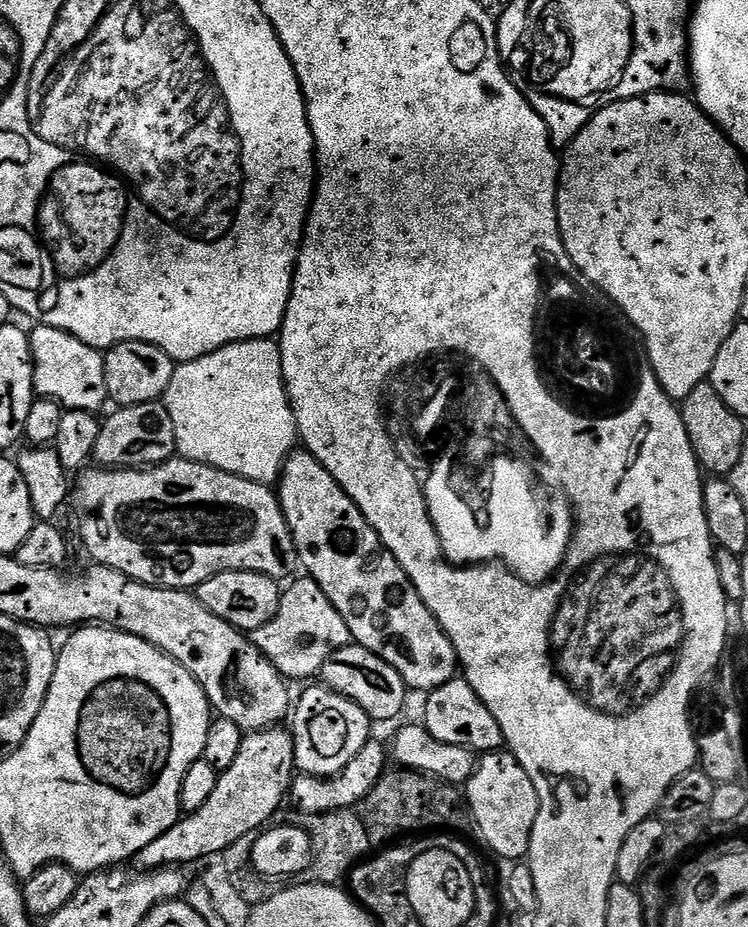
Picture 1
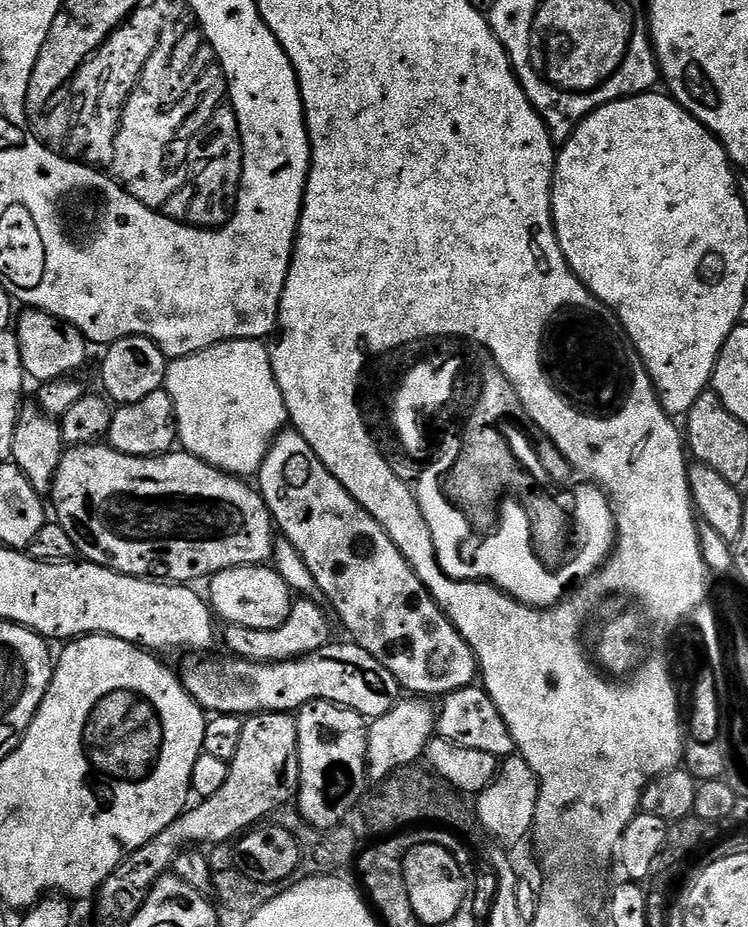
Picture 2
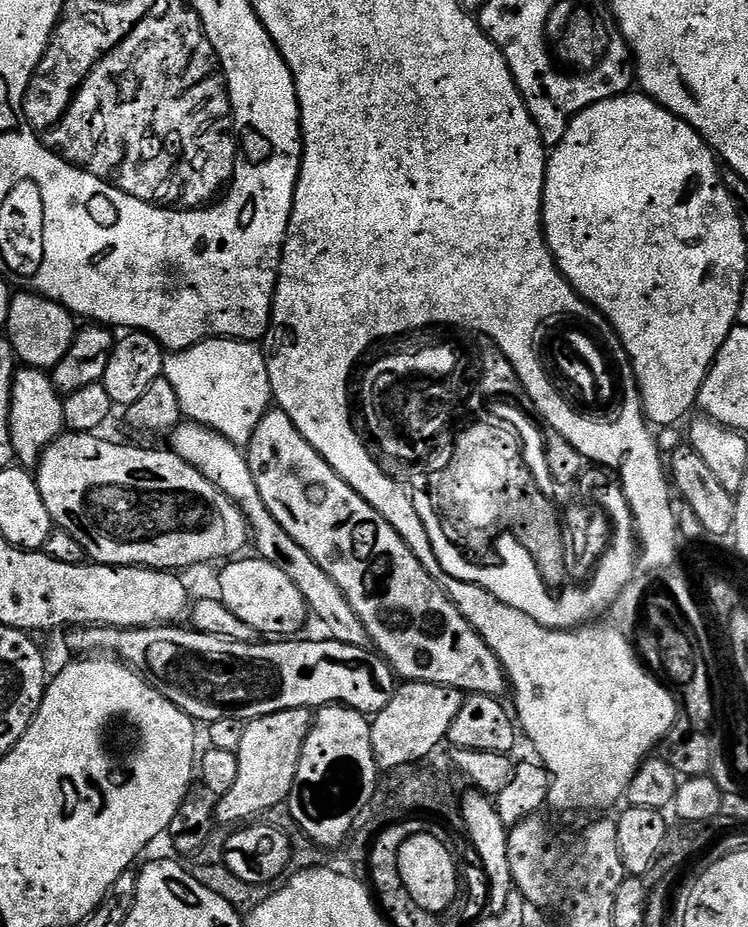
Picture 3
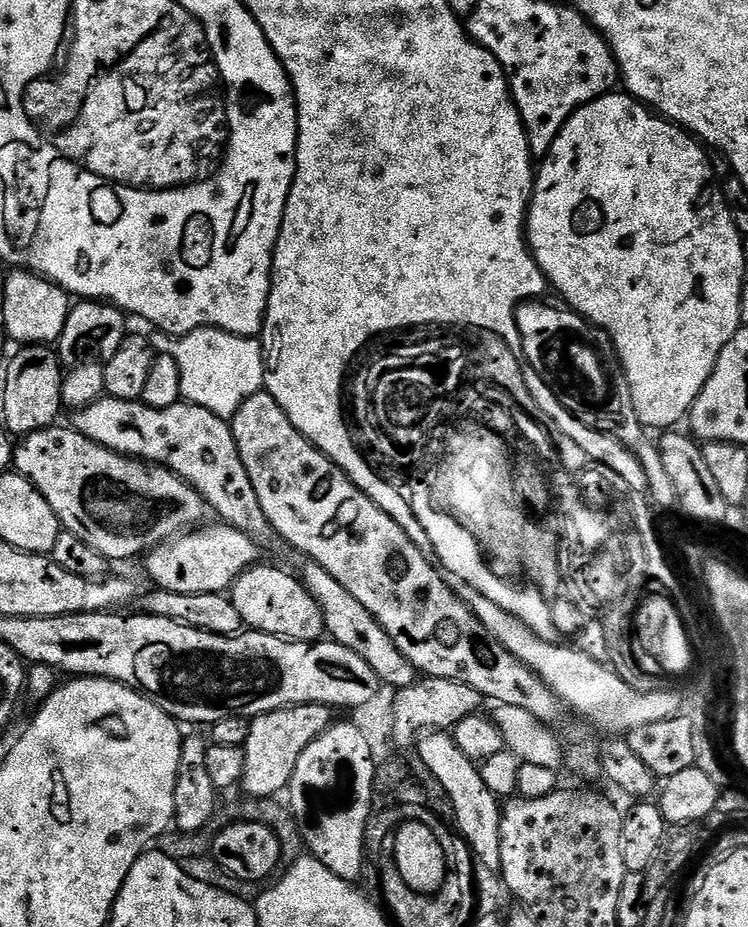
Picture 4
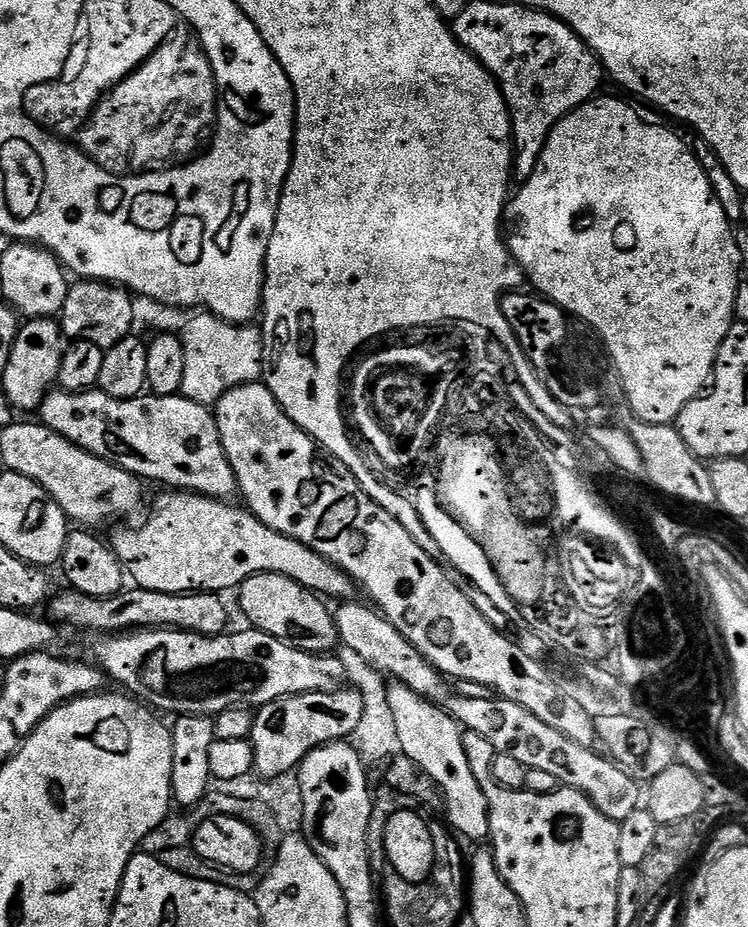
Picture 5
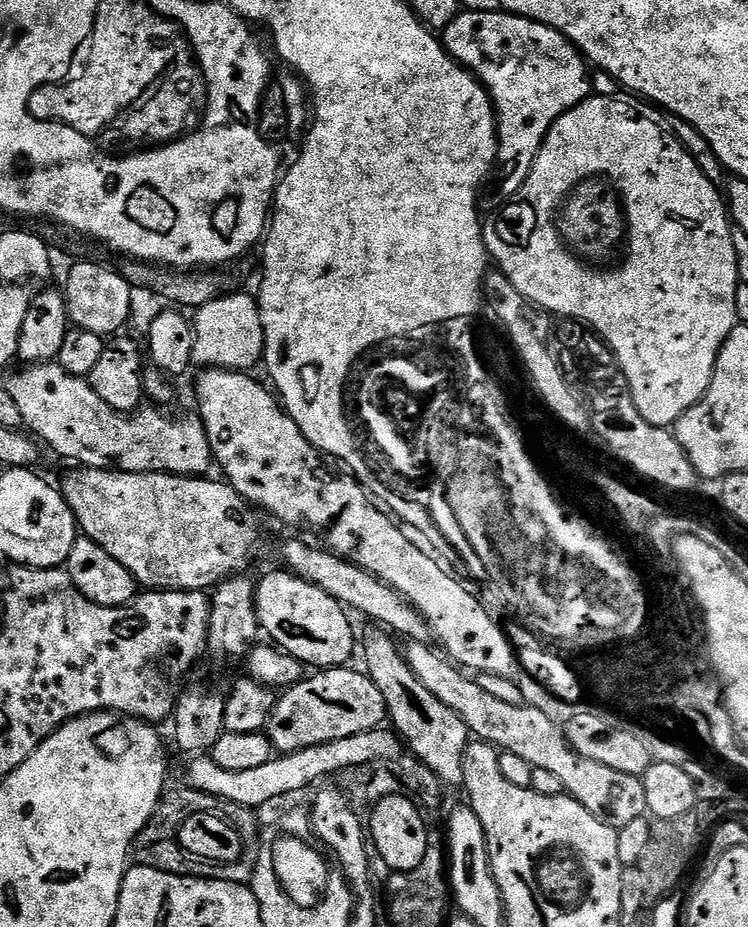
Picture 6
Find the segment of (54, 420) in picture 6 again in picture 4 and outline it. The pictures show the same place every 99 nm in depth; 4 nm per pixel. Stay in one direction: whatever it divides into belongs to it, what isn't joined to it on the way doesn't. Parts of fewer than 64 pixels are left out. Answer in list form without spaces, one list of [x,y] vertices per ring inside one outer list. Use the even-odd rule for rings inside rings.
[[[110,395],[79,409],[73,416],[76,417],[70,420],[71,427],[104,448],[169,468],[192,485],[205,505],[234,530],[242,530],[242,534],[257,542],[273,539],[272,523],[266,518],[266,510],[262,510],[262,502],[258,502],[258,494],[254,494],[254,482],[250,482],[250,474],[242,466],[231,423],[225,417],[187,402],[151,408],[140,400],[119,400]]]

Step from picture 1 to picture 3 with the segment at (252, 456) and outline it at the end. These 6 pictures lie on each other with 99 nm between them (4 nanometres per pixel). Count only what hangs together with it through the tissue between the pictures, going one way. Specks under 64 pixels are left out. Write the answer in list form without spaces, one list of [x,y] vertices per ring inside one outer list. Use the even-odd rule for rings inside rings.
[[[213,338],[203,340],[200,344],[190,346],[181,352],[168,352],[164,357],[163,379],[174,386],[174,394],[178,394],[180,411],[193,424],[201,424],[218,434],[222,434],[230,442],[247,446],[258,422],[270,410],[273,403],[268,361],[265,353],[260,352],[255,343],[246,340],[230,340]]]

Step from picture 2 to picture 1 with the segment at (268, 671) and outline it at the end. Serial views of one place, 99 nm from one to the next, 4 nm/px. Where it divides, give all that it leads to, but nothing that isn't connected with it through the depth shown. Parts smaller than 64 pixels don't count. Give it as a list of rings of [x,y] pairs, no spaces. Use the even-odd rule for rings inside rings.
[[[355,642],[340,648],[324,663],[322,680],[333,692],[353,700],[372,722],[394,719],[403,710],[410,695],[410,689],[404,683],[402,674],[398,674],[394,666],[382,662],[382,658]]]

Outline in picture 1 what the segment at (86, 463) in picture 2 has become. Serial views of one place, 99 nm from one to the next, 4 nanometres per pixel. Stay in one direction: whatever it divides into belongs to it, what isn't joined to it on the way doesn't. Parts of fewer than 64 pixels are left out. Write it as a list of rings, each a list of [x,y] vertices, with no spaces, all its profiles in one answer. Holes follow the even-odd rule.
[[[173,458],[164,464],[142,469],[89,467],[75,477],[74,487],[70,492],[70,508],[76,511],[76,524],[80,527],[80,540],[84,543],[85,550],[96,559],[93,561],[97,565],[118,570],[130,577],[131,580],[149,584],[151,588],[196,590],[199,589],[202,582],[206,582],[223,572],[257,572],[263,576],[271,576],[273,580],[280,582],[283,581],[283,576],[289,575],[288,577],[291,577],[293,575],[291,572],[297,571],[300,562],[300,555],[296,553],[296,543],[284,517],[279,495],[269,485],[259,484],[253,480],[247,480],[241,476],[211,468],[209,464],[199,464],[193,460]]]

